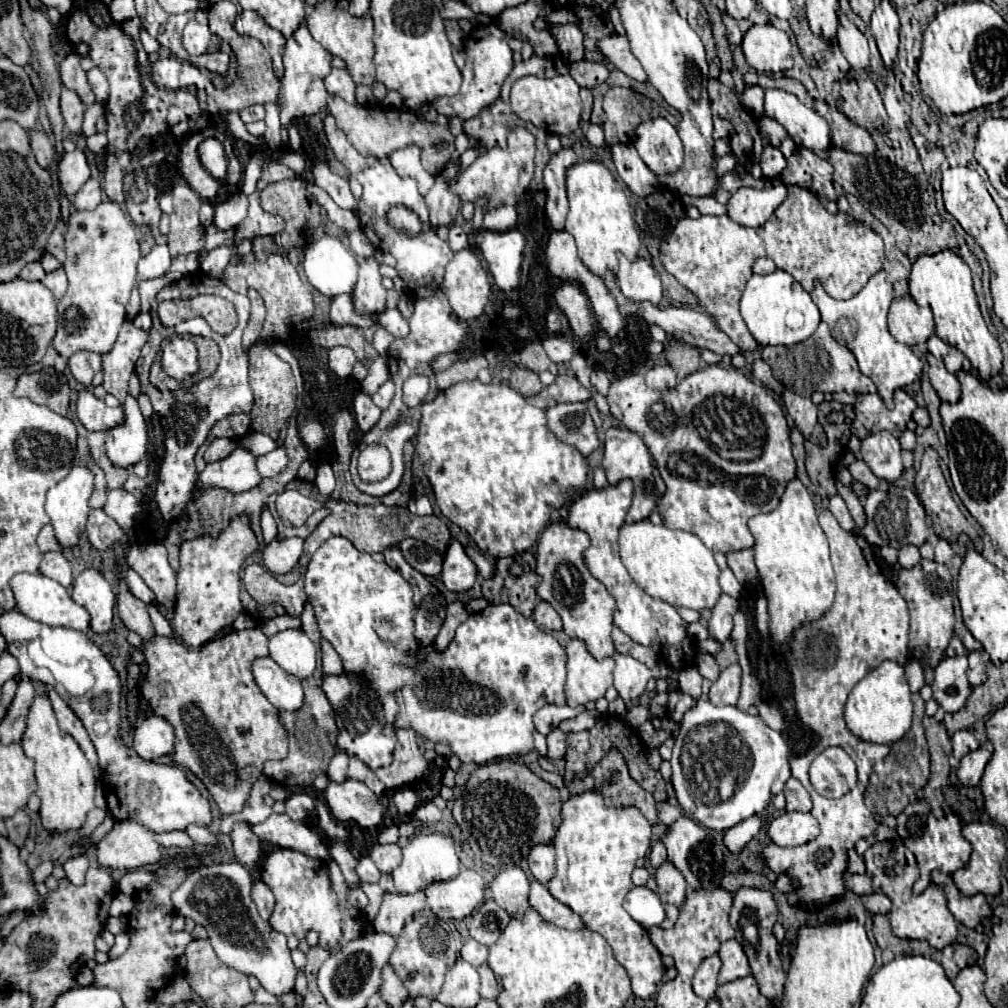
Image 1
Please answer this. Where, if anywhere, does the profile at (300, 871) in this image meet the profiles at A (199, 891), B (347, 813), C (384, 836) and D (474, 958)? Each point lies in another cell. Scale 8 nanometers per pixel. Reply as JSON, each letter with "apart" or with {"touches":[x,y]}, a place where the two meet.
{"A":{"touches":[279,932]},"B":"apart","C":"apart","D":"apart"}

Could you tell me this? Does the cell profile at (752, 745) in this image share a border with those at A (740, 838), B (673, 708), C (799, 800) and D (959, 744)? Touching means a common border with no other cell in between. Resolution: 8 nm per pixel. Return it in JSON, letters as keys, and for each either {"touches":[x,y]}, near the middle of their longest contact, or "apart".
{"A":{"touches":[741,822]},"B":{"touches":[690,709]},"C":{"touches":[784,784]},"D":"apart"}

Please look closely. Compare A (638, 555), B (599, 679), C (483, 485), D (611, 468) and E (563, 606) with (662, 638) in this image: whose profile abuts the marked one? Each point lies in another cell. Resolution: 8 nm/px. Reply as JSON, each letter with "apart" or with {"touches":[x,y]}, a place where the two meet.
{"A":{"touches":[632,577]},"B":"apart","C":{"touches":[578,491]},"D":{"touches":[632,492]},"E":{"touches":[590,571]}}

